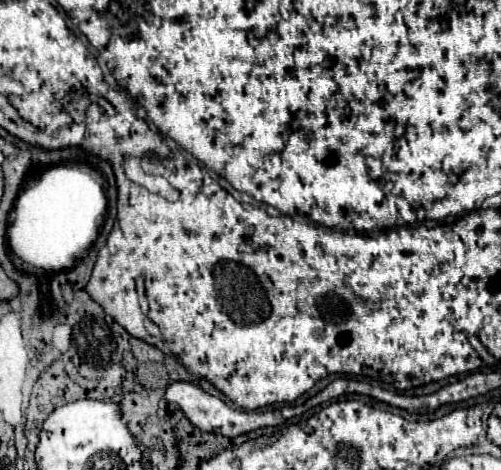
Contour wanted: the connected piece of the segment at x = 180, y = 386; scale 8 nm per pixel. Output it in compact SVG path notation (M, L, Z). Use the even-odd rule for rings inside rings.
M176 381L172 385L168 385L166 393L164 393L164 399L168 403L176 403L182 413L190 419L190 423L202 431L208 431L208 433L220 433L224 437L230 437L234 439L236 435L242 435L242 433L248 433L248 431L254 431L258 427L266 427L266 425L280 425L280 415L276 411L268 411L268 413L258 413L258 411L238 411L238 409L232 409L228 407L222 399L218 397L212 397L212 395L206 395L200 387L192 385L192 383L182 383L182 381Z

